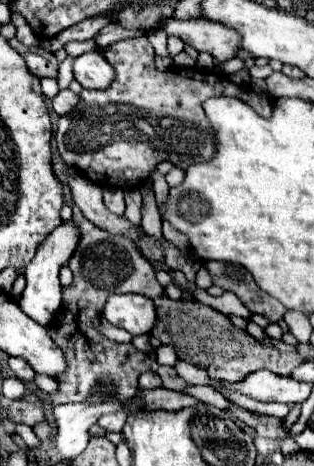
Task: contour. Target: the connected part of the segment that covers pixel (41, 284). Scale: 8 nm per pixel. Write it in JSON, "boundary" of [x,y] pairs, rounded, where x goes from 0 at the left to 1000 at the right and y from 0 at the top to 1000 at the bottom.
{"boundary":[[[213,472],[188,489],[175,489],[175,498],[162,498],[150,506],[150,515],[137,515],[137,528],[118,532],[111,554],[73,579],[73,588],[86,597],[86,614],[73,622],[73,635],[61,644],[61,657],[67,657],[67,665],[86,678],[99,678],[105,687],[118,687],[137,700],[150,700],[162,691],[169,674],[194,661],[188,579],[220,562],[226,545],[239,541],[239,524],[252,524],[252,498],[239,498],[239,476],[232,472]]]}

